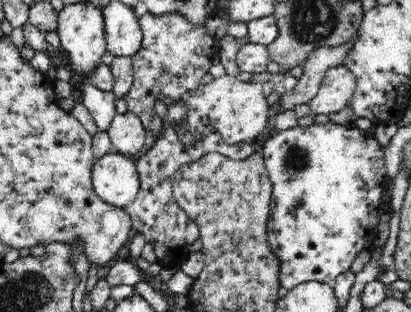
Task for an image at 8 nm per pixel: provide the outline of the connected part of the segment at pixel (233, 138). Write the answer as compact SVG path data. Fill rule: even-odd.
M226 73L206 84L204 94L208 94L208 100L212 102L212 106L208 108L210 124L216 131L220 132L224 142L228 144L249 143L260 132L264 132L269 119L269 105L260 83L256 81L243 82L239 77Z

